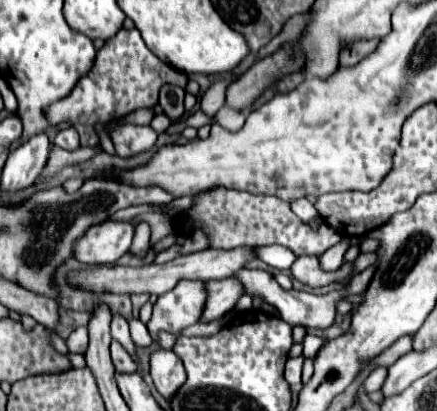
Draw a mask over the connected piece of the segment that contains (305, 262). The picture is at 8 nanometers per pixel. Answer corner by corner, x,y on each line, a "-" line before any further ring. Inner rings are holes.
320,255
296,257
296,261
290,267
294,279
298,279
308,287
326,287
330,283
340,283
352,273
352,269
354,263
342,263
340,269
336,271
324,271
320,269

